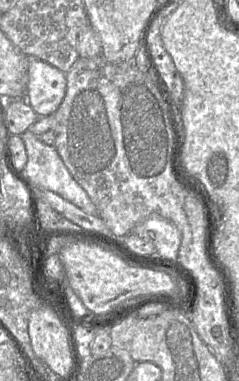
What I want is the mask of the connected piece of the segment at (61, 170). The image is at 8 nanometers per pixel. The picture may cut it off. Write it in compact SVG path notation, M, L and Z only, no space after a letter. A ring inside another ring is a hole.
M29 130L23 132L20 138L24 142L27 153L27 162L21 172L34 187L51 191L88 214L97 214L95 205L83 188L72 177L54 146L43 144Z

